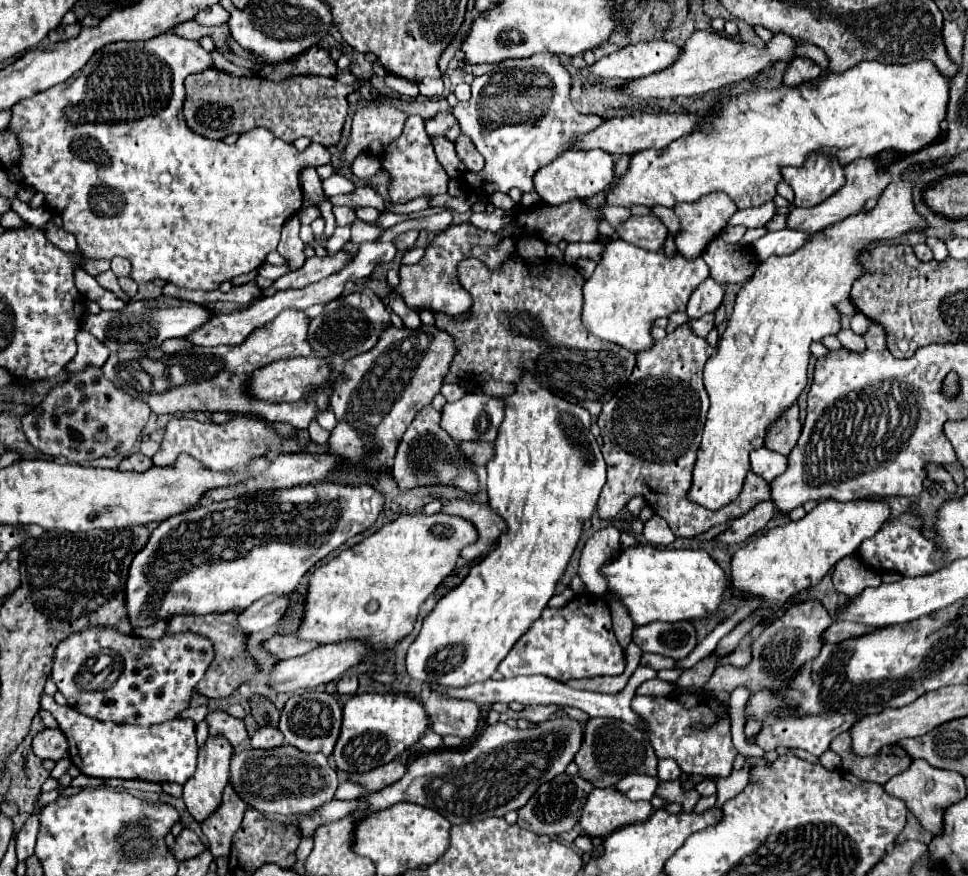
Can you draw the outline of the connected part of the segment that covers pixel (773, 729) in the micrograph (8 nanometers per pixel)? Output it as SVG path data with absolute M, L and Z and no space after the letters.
M835 713L835 715L821 715L821 717L801 717L801 719L797 719L797 717L787 717L787 719L779 719L779 721L775 721L773 725L765 725L761 731L759 731L759 735L757 735L757 739L755 739L755 743L761 747L761 749L765 749L765 751L773 751L773 749L777 749L777 747L787 747L787 749L805 749L805 751L809 751L809 753L813 753L813 755L823 755L827 749L829 749L829 743L839 735L839 733L843 733L843 731L849 731L849 727L853 725L857 721L857 717L855 715L839 715L839 713Z

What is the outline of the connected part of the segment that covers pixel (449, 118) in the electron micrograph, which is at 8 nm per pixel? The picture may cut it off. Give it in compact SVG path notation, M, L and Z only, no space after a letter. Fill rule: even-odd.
M449 111L439 113L437 117L425 121L425 129L427 129L429 135L443 135L449 141L455 141L457 135L459 135L459 123Z

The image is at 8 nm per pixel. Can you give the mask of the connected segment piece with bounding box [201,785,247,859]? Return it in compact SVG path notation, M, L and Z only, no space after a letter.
M227 785L223 791L221 807L207 821L201 823L201 829L209 839L209 851L215 859L229 855L231 837L241 825L245 809L245 801L233 791L233 787Z

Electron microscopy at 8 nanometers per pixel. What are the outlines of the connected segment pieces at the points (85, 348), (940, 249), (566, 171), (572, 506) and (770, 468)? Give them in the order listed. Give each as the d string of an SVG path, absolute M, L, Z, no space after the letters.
M79 331L77 343L79 343L79 351L73 357L73 361L65 367L65 371L69 375L85 371L87 365L103 367L109 357L109 351L105 351L105 347L101 347L101 343L97 343L97 339L93 339L93 335L89 335L87 331Z
M927 237L927 245L929 245L929 249L933 251L933 255L935 255L935 259L937 259L937 261L943 261L943 259L949 255L949 251L947 251L947 247L945 247L945 241L943 241L943 239Z
M569 149L569 151L561 153L547 167L541 167L541 171L537 171L533 181L535 181L535 191L539 193L539 197L545 203L559 205L559 203L571 201L575 197L593 197L593 195L605 191L613 179L613 173L615 173L615 163L609 153Z
M529 373L517 383L517 391L511 397L505 397L505 419L495 443L495 457L487 463L487 495L489 507L507 523L507 531L499 537L497 547L471 567L463 583L441 597L433 611L423 619L421 633L407 651L407 671L413 679L437 679L441 685L465 687L487 681L497 671L501 659L507 657L509 649L553 597L577 547L583 521L591 519L605 485L605 461L595 435L591 433L589 411L541 389Z
M761 447L751 455L751 469L753 473L761 475L765 481L771 483L787 469L787 457L777 451L769 451L767 447Z

